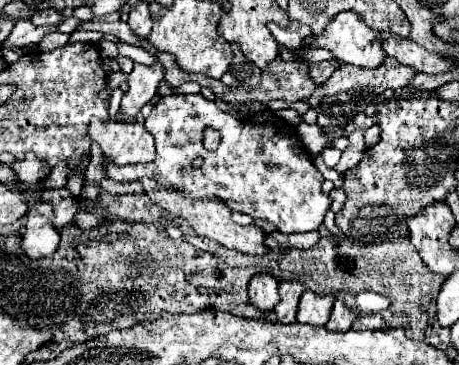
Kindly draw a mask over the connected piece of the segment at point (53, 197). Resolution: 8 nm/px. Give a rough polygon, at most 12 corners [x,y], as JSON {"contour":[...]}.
{"contour":[[47,189],[41,199],[53,205],[57,229],[75,217],[75,197],[63,189]]}

